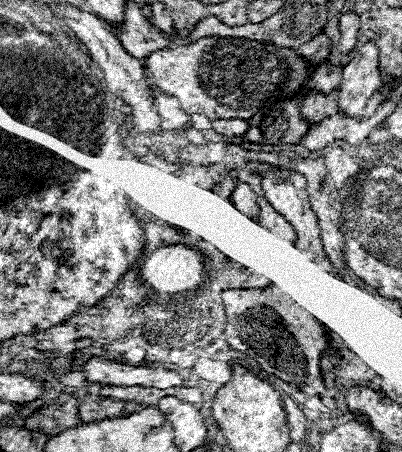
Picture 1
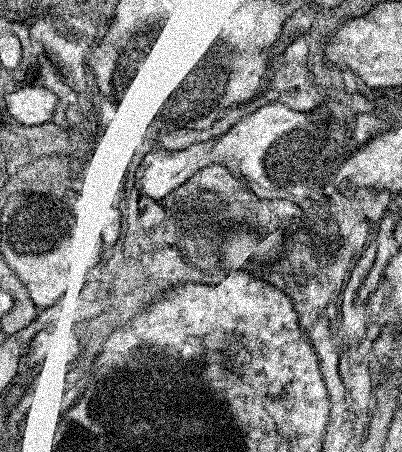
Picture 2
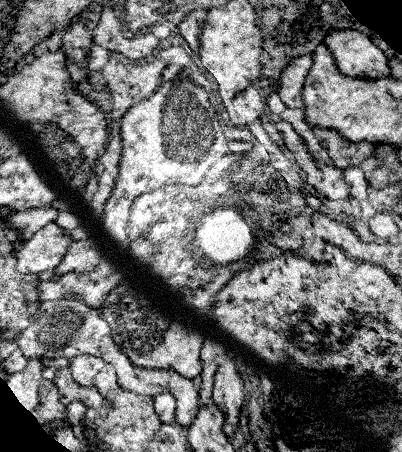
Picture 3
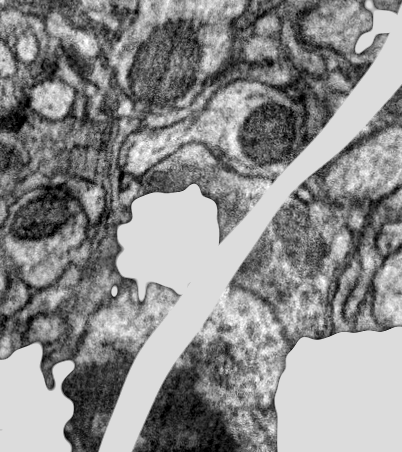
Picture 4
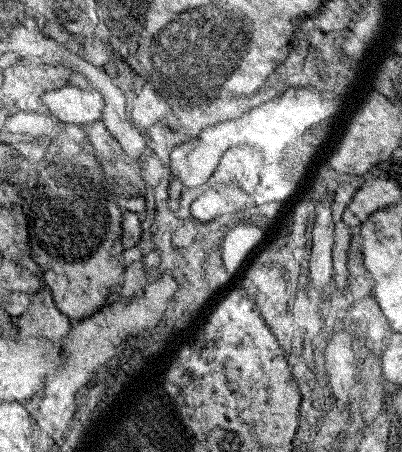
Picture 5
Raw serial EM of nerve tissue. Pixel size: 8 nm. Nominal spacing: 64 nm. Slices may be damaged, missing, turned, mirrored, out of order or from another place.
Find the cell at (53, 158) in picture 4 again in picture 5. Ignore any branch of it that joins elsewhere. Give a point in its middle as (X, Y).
(106, 145)

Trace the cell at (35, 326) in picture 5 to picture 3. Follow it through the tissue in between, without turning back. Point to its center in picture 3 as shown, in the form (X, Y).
(206, 434)

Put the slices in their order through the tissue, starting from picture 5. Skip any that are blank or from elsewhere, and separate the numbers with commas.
5, 1, 3, 2, 4

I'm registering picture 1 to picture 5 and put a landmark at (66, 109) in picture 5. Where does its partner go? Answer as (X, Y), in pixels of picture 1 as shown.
(356, 74)

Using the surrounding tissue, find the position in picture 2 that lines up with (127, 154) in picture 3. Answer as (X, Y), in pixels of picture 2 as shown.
(244, 127)

